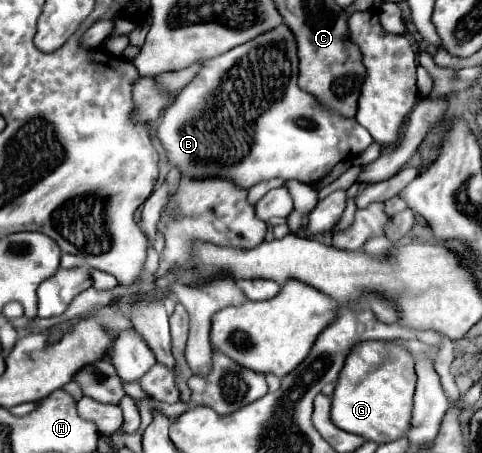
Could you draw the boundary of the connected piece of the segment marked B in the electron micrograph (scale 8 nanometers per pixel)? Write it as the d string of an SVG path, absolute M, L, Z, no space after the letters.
M286 25L234 47L224 55L206 59L200 73L164 109L156 129L156 137L166 151L168 163L178 167L180 173L190 179L222 177L232 179L238 187L250 189L272 177L282 177L286 181L296 179L302 183L316 181L338 161L356 157L372 143L372 135L356 119L344 119L324 109L310 93L298 87L296 77L296 39Z

